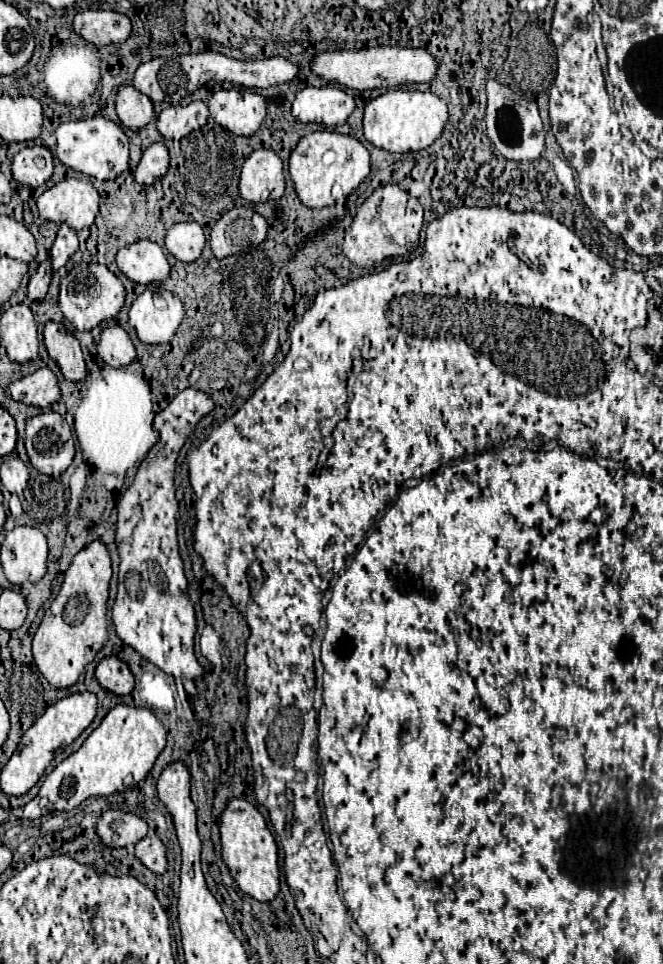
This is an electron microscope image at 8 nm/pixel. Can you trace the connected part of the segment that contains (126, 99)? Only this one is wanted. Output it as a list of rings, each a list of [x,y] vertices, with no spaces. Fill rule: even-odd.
[[[133,86],[119,88],[115,104],[117,104],[117,114],[121,124],[133,132],[139,132],[141,128],[145,128],[155,116],[153,102]]]

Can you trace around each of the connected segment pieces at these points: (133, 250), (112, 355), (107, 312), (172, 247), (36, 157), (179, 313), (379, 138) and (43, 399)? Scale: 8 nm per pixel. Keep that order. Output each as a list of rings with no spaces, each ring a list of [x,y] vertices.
[[[139,240],[133,246],[125,246],[117,252],[119,270],[133,282],[151,286],[169,278],[171,266],[159,244],[151,240]]]
[[[119,324],[107,326],[101,332],[101,342],[97,346],[97,352],[113,368],[127,366],[135,360],[135,346],[129,334]]]
[[[75,264],[69,274],[65,276],[59,288],[59,308],[63,316],[77,328],[77,330],[93,330],[103,320],[111,320],[119,314],[125,304],[125,286],[123,282],[101,264]]]
[[[197,222],[173,224],[167,230],[165,248],[181,262],[195,262],[205,246],[203,228]]]
[[[27,146],[11,160],[13,180],[31,188],[45,184],[53,176],[53,154],[45,146]]]
[[[155,286],[139,294],[129,310],[129,324],[145,344],[167,344],[175,336],[183,318],[185,308],[181,300]]]
[[[389,90],[377,98],[373,98],[365,106],[363,130],[365,140],[375,148],[383,148],[387,152],[417,152],[429,148],[443,132],[447,122],[447,102],[443,102],[433,92],[415,92],[415,90]]]
[[[39,368],[37,372],[13,382],[9,392],[13,400],[35,408],[47,408],[61,400],[59,382],[49,368]]]

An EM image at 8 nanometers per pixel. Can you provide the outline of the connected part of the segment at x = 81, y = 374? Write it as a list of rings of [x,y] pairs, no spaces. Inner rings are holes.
[[[47,322],[43,328],[43,340],[49,356],[59,364],[67,380],[79,382],[85,378],[87,368],[79,340],[61,322]]]

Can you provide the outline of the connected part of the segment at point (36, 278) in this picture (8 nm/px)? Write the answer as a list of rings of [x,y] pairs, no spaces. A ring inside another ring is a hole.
[[[45,260],[37,266],[37,272],[31,276],[27,286],[29,300],[43,300],[51,282],[51,260]]]

